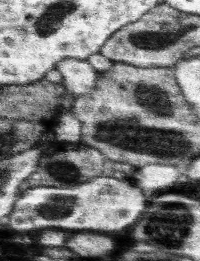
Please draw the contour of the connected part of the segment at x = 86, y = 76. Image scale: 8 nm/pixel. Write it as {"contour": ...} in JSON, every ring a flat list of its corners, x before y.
{"contour":[[62,59,54,69,59,70,64,89,75,99,93,91,99,77,99,72,87,60]]}

